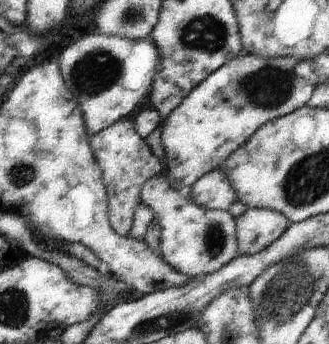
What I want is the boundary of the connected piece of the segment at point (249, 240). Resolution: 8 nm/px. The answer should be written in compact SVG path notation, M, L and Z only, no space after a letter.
M248 208L236 218L240 254L256 255L278 241L290 227L287 217L269 209Z

